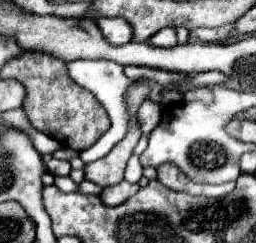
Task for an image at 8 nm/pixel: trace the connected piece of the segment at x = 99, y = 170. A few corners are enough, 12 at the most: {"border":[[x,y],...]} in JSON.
{"border":[[141,131],[127,137],[107,157],[87,165],[85,179],[101,187],[123,181],[127,159]]}

